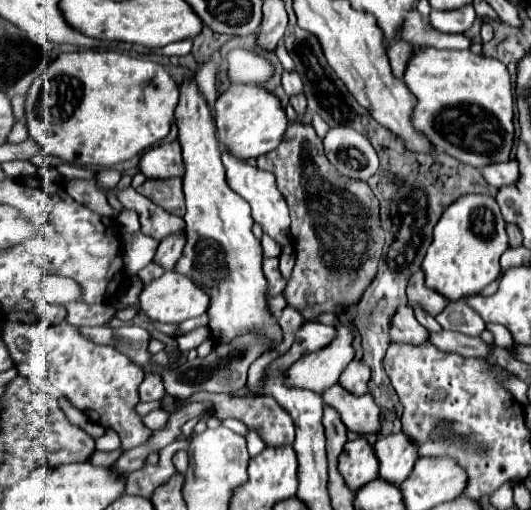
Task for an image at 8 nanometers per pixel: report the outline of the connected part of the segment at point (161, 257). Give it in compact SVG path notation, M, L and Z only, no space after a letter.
M185 233L167 235L165 239L161 239L153 261L163 265L165 269L173 269L173 265L177 263L177 259L179 259L179 255L183 251L183 245L185 245Z

